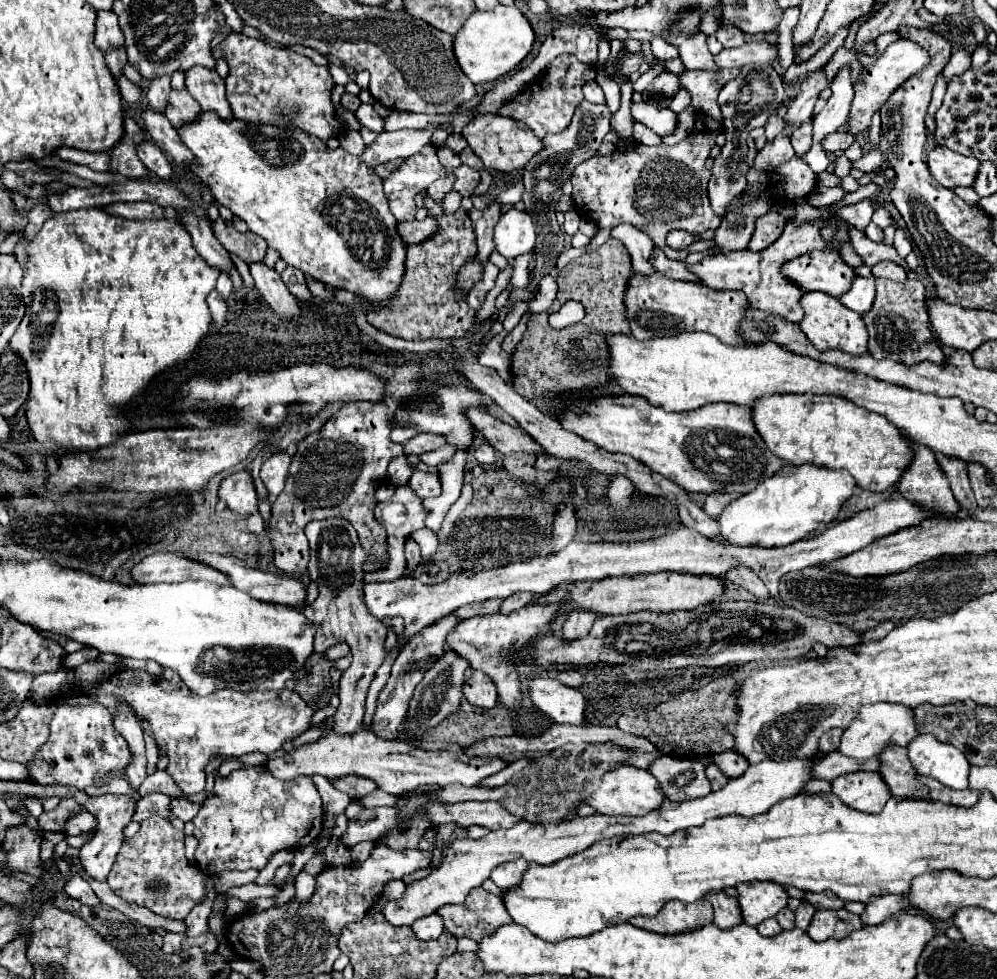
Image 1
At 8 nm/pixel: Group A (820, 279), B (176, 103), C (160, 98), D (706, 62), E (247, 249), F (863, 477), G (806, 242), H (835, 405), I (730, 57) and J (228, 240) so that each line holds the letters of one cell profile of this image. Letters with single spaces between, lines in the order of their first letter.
A
B
C
D
E J
F H
G
I

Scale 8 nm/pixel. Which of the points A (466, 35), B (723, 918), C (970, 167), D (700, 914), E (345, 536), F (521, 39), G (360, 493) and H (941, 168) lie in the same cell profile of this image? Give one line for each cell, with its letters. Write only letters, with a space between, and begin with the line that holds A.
A F
B
C H
D
E
G

